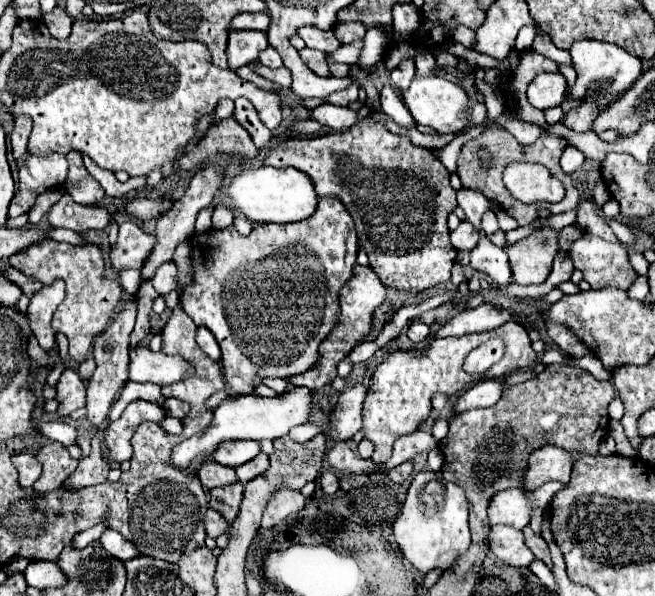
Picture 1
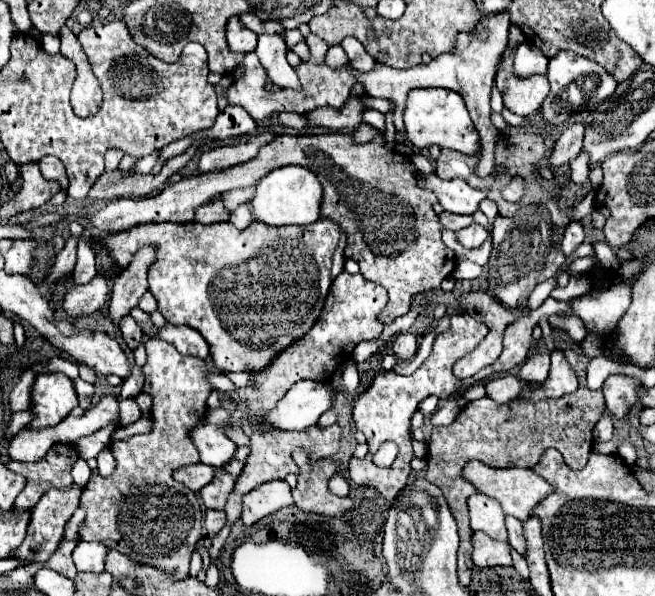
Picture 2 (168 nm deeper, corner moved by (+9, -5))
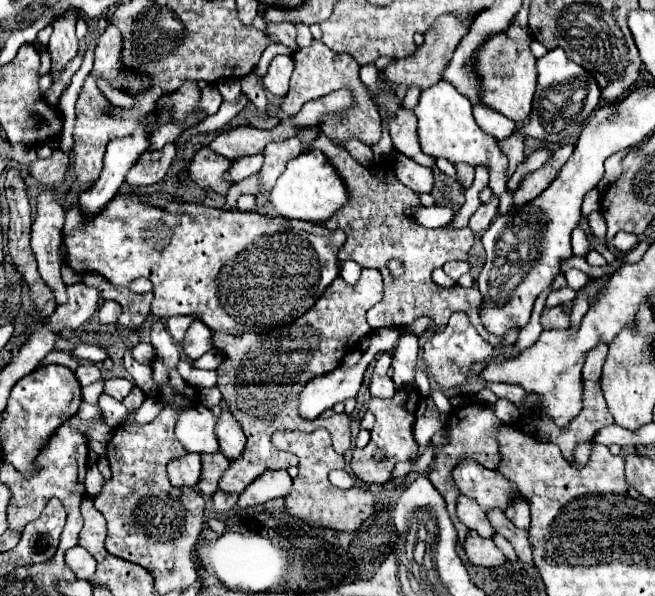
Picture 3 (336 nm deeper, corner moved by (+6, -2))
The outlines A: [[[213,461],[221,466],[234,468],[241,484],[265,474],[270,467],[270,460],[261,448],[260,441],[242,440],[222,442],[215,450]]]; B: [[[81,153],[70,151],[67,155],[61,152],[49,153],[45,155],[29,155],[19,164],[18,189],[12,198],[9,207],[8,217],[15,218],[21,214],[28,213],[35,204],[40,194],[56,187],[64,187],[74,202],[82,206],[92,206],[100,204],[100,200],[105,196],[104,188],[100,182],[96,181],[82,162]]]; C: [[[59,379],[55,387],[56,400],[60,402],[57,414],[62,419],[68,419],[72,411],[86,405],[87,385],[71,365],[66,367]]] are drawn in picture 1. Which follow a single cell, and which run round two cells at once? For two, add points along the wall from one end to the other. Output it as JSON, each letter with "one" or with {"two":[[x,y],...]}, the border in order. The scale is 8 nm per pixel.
{"A":{"two":[[262,451],[248,461],[235,469]]},"B":{"two":[[66,155],[68,169],[63,186]]},"C":"one"}

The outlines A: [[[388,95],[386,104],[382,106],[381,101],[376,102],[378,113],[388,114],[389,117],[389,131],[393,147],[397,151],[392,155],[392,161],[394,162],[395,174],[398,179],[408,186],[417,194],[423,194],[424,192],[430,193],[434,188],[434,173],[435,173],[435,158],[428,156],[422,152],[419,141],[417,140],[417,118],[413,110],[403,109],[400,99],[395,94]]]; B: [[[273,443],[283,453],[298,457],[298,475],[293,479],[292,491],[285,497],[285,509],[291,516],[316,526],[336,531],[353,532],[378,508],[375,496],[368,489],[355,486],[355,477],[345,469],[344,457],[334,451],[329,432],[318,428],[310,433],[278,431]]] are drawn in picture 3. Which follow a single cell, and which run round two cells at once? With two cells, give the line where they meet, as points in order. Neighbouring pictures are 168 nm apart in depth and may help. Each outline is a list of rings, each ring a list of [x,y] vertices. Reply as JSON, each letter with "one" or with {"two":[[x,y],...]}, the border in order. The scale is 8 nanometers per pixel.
{"A":{"two":[[397,153],[401,152],[418,163],[434,169]]},"B":{"two":[[344,469],[333,469],[327,476],[329,481],[341,489],[354,485]]}}

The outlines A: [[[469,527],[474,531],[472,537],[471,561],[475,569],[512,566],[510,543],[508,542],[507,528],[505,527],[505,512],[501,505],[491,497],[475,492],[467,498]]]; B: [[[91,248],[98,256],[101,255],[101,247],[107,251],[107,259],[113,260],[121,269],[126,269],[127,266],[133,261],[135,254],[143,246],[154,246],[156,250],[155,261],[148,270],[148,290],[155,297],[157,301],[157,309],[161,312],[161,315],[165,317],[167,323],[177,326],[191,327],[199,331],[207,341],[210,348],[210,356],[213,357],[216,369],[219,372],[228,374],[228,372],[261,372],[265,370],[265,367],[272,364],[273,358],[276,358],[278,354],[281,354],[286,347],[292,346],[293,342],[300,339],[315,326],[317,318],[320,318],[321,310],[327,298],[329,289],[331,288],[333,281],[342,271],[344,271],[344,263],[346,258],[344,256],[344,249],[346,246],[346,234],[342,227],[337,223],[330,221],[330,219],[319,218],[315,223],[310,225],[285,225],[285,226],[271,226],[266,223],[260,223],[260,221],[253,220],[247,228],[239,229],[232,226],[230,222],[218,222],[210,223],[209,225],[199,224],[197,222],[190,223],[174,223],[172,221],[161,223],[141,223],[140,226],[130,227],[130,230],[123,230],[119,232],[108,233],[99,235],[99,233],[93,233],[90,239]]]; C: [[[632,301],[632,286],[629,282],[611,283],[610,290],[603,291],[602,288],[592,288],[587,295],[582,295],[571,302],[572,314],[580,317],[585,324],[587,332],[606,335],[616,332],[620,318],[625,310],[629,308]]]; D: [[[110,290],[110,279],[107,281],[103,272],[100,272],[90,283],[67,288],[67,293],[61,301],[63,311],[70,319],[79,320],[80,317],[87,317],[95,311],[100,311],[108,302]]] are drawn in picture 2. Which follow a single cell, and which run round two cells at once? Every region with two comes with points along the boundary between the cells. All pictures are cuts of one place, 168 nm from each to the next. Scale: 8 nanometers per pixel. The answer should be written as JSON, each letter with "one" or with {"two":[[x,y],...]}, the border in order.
{"A":{"two":[[474,532],[480,530],[492,538],[507,542]]},"B":"one","C":"one","D":"one"}

